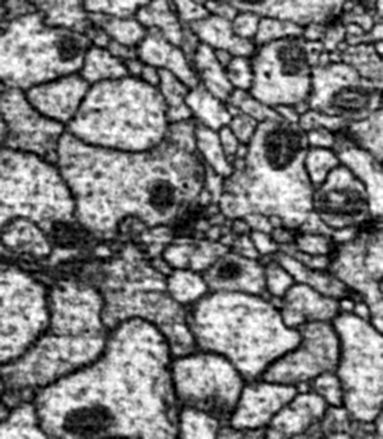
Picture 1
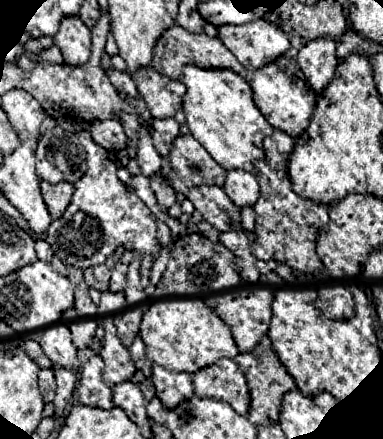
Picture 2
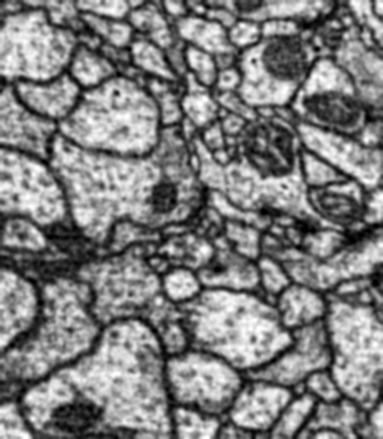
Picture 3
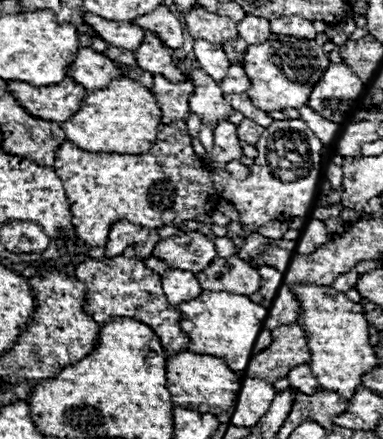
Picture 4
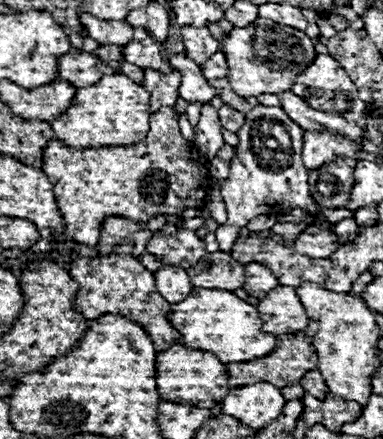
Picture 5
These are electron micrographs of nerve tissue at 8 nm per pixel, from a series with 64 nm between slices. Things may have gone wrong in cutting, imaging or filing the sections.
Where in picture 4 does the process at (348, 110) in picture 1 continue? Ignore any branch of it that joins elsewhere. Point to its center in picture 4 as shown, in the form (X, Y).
(343, 99)

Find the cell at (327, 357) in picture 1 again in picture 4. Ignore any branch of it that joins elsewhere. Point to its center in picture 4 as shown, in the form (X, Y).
(290, 348)

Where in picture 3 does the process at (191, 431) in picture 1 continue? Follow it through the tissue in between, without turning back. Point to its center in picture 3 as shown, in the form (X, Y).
(199, 431)

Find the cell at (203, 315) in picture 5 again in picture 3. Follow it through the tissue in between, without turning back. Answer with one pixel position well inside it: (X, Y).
(240, 327)

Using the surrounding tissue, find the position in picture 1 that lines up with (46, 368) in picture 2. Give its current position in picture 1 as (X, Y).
(205, 2)

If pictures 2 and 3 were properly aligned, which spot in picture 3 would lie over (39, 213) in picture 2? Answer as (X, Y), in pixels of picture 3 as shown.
(321, 150)

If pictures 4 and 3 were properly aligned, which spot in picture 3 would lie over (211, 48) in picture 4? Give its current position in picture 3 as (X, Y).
(197, 50)

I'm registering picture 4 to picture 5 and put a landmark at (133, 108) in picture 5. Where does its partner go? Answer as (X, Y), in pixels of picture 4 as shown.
(139, 115)

